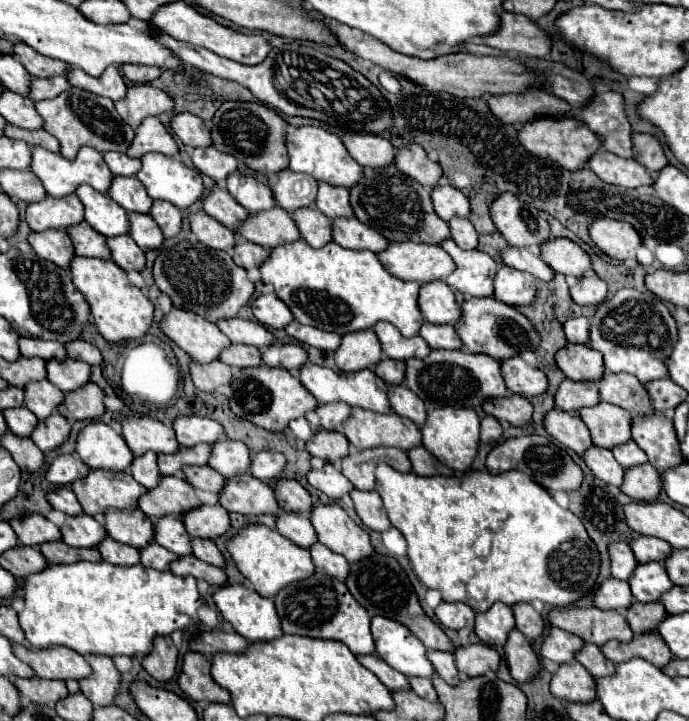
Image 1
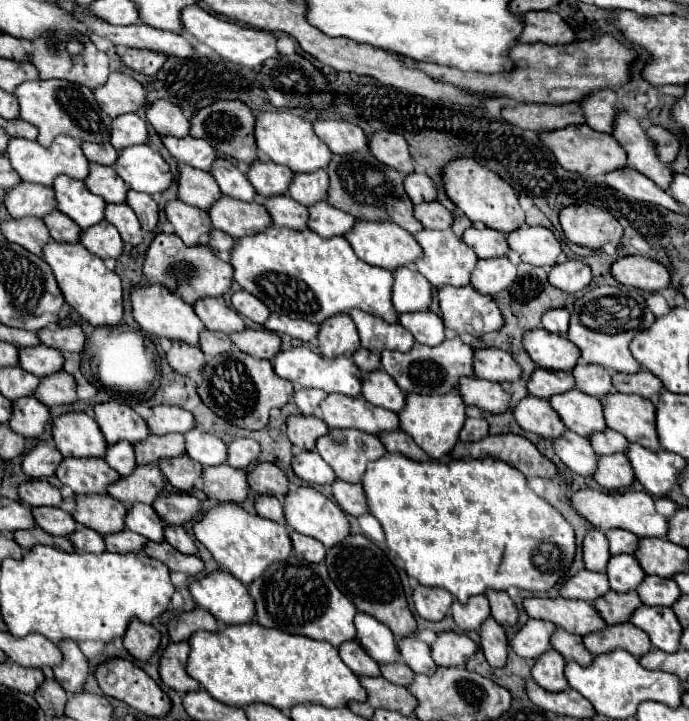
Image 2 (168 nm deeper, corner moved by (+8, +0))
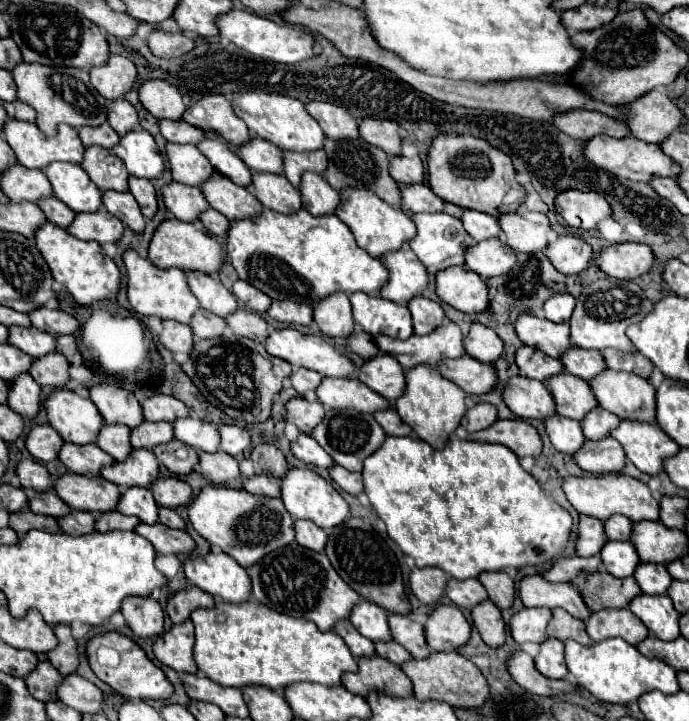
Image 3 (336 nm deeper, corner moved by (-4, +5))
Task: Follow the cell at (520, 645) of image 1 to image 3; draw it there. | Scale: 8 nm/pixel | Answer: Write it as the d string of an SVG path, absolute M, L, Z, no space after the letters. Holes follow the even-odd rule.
M486 600L480 606L476 606L472 610L472 618L480 636L484 638L484 642L488 642L488 646L496 648L506 642L506 624L494 602Z

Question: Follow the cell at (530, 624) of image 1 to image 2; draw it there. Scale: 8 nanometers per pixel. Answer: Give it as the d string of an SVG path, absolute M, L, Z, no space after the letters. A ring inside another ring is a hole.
M486 591L484 593L490 601L490 615L500 623L500 625L516 625L518 621L518 611L514 601L508 597L506 591Z

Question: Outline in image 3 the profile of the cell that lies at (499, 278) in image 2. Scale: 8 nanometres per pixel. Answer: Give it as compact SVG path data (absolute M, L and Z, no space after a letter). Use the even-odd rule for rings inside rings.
M490 238L478 242L466 252L466 268L482 276L484 280L494 276L504 276L516 266L516 252L504 244L500 238Z

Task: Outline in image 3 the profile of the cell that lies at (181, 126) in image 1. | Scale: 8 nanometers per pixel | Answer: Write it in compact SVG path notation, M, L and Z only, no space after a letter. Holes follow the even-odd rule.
M148 80L138 90L140 102L154 118L182 120L186 104L180 92L166 80Z

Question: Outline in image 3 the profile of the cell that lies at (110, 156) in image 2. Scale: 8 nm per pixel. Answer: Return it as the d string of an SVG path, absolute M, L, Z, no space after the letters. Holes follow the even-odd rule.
M102 124L98 128L82 128L78 130L80 140L84 146L102 146L102 148L112 148L120 140L120 136L112 130L112 126Z

